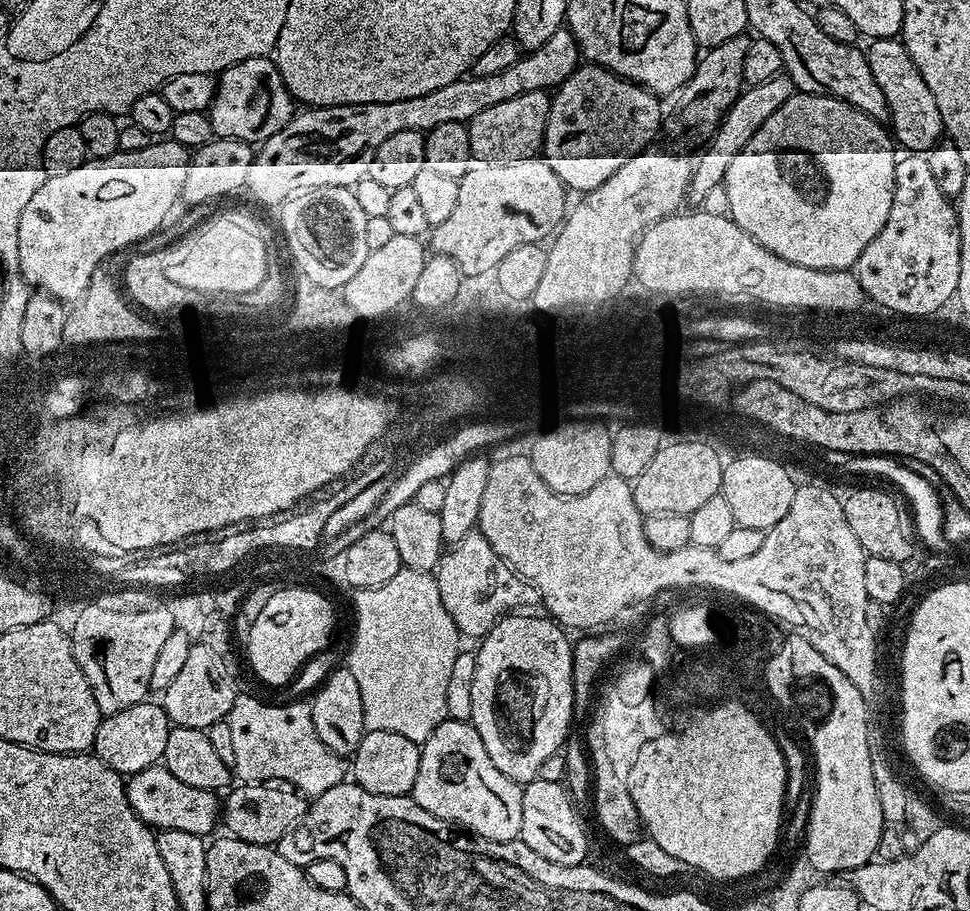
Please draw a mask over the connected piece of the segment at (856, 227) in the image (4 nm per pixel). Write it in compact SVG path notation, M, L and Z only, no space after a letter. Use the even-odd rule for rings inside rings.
M794 94L790 98L790 102L786 102L778 110L774 110L774 114L770 114L770 118L766 118L766 122L762 122L762 130L758 130L758 134L754 134L754 138L750 138L750 142L746 142L746 146L742 146L742 150L738 150L738 155L734 157L734 162L730 162L730 167L726 170L726 178L724 179L723 183L726 192L726 199L729 203L728 215L732 217L732 221L734 221L739 228L746 230L746 234L750 234L753 238L755 238L755 240L757 240L762 247L773 252L773 254L778 258L784 258L786 262L794 262L798 266L806 266L807 268L848 270L855 265L858 254L862 254L862 250L866 250L866 246L874 237L876 237L878 230L882 230L882 226L886 222L886 214L890 214L890 202L894 198L894 170L896 169L897 159L898 152L894 147L893 137L886 131L885 125L883 123L873 122L873 120L871 120L871 118L867 116L865 112L859 112L857 108L851 108L846 102L835 100L833 96Z

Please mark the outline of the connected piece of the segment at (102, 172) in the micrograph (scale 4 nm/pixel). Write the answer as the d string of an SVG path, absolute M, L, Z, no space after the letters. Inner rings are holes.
M171 138L161 139L159 142L149 143L148 147L137 152L118 151L115 155L104 159L87 159L78 170L69 170L66 174L48 176L42 186L38 186L38 194L26 202L26 210L22 212L22 218L18 218L18 269L19 275L33 289L46 292L50 296L55 296L61 302L75 302L84 295L84 291L90 286L92 275L107 261L113 252L122 250L126 246L138 243L142 238L146 238L150 233L158 231L161 226L169 219L168 211L175 206L176 200L181 199L180 191L186 180L186 170L190 159L189 149L182 147L181 144L174 143Z

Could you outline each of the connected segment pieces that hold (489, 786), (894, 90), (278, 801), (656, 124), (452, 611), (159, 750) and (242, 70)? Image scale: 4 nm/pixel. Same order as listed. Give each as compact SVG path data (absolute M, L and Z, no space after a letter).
M445 718L423 742L418 778L414 778L410 795L422 810L430 810L430 814L474 836L506 842L519 837L523 793L521 785L506 778L506 774L490 762L490 754L486 754L486 746L482 746L482 738L478 738L474 725L467 720Z
M882 38L871 41L867 46L870 74L874 74L874 82L878 82L878 86L882 86L882 94L886 94L890 132L895 143L901 149L904 147L905 153L928 154L940 136L942 140L945 135L942 114L938 114L938 102L934 102L934 94L930 94L930 86L926 86L922 74L918 74L918 66L914 66L914 58L910 58L903 39Z
M240 782L222 800L222 824L227 835L242 842L274 846L302 818L309 801L291 786L273 786L268 782Z
M588 62L576 69L566 82L555 89L551 97L552 105L548 111L548 121L544 131L544 143L542 145L543 159L547 160L550 170L558 174L565 189L583 194L602 186L618 166L622 166L637 152L643 152L648 144L656 136L656 131L661 131L662 116L660 120L661 101L652 92L641 88L638 84L631 84L605 68L597 68L595 64Z
M478 530L466 534L462 542L451 545L441 555L434 575L438 582L438 594L442 594L442 606L446 606L446 614L454 618L454 626L464 638L483 638L503 616L513 610L527 609L524 608L527 604L537 603L538 600L536 589L513 572Z
M163 703L135 704L101 719L94 745L94 755L102 762L106 762L110 770L127 778L138 770L146 770L146 766L163 761L169 731L170 721Z
M268 56L258 58L246 58L234 66L230 66L226 71L219 73L216 81L216 93L212 99L212 105L208 107L208 117L212 123L212 131L221 140L243 140L244 143L253 146L268 140L282 126L286 126L294 115L294 94L284 83L282 74L276 69L275 59Z

